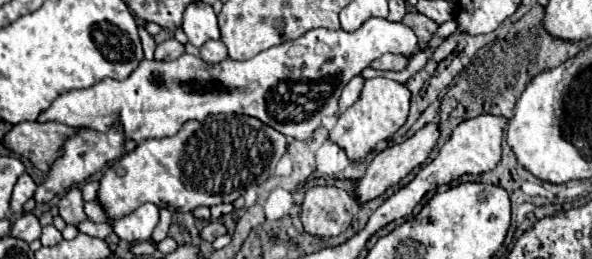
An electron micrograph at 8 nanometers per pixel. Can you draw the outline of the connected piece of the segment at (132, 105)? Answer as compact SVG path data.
M372 17L358 31L312 29L300 39L270 47L246 61L224 59L222 63L210 65L188 53L174 61L144 59L124 81L102 79L92 87L66 91L42 111L36 121L90 127L102 133L118 123L126 139L140 143L152 137L176 135L190 119L202 121L216 113L244 113L260 119L282 135L302 141L320 127L324 117L338 115L340 91L352 77L370 67L374 59L384 53L412 57L418 49L418 39L410 27Z

